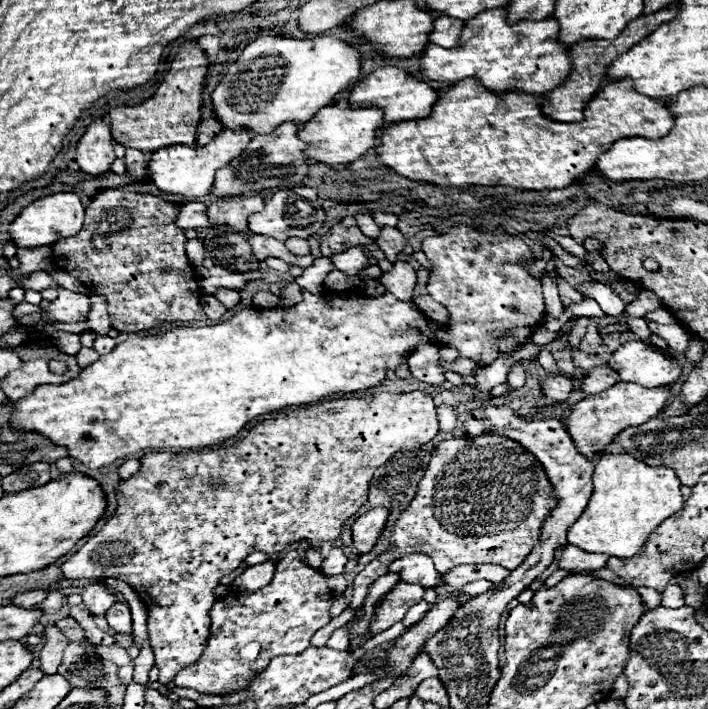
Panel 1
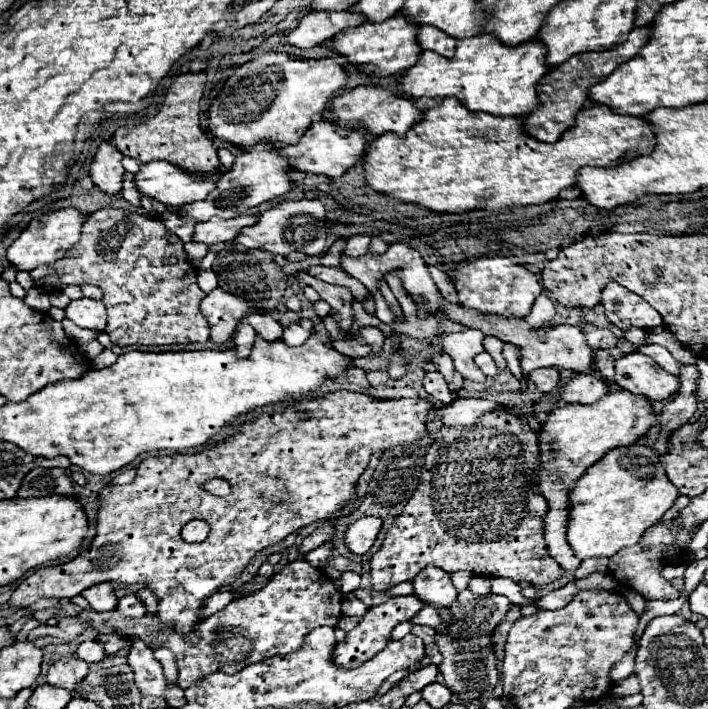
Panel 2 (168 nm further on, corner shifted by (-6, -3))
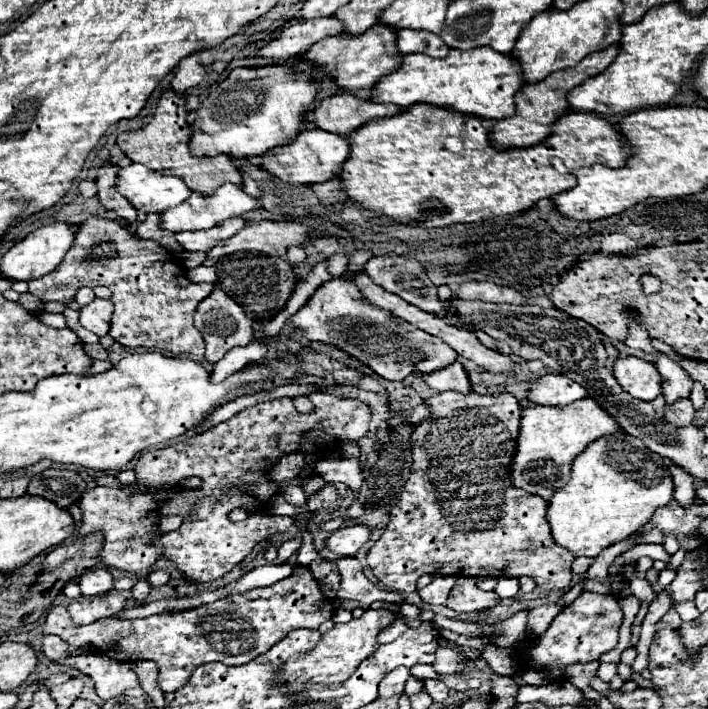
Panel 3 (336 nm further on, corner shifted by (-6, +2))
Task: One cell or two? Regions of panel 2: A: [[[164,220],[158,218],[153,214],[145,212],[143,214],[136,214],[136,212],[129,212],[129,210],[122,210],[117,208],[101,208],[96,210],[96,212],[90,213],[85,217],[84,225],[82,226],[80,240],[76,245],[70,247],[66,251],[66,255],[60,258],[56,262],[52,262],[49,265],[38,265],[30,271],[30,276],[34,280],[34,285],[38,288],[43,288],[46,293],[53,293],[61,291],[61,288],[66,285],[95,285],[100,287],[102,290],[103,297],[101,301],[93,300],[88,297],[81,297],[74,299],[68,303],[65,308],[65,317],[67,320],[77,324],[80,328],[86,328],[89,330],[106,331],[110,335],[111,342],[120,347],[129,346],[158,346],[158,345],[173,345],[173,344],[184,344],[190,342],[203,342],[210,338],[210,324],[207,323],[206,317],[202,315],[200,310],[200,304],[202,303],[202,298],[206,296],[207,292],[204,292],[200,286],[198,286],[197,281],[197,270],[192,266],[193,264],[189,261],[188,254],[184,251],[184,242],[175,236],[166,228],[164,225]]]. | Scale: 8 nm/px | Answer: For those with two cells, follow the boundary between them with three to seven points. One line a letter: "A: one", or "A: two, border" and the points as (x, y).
A: two, border (102, 301), (106, 311), (105, 330)

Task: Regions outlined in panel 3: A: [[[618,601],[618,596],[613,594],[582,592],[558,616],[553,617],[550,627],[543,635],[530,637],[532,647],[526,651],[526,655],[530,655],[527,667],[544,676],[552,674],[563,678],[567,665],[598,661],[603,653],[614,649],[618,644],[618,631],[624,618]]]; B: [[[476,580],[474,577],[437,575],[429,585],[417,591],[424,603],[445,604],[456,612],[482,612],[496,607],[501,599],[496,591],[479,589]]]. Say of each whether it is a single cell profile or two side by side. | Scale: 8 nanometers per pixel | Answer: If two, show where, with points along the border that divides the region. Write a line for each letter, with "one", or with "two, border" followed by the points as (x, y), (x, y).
A: one
B: two, border (456, 578), (447, 595), (445, 604)

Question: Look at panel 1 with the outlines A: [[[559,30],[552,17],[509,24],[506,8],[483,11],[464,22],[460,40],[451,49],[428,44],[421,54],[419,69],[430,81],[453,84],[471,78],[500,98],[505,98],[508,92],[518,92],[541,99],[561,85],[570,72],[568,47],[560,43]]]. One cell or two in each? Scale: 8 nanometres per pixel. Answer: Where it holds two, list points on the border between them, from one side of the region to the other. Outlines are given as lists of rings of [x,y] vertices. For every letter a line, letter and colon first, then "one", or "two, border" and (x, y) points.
A: one

